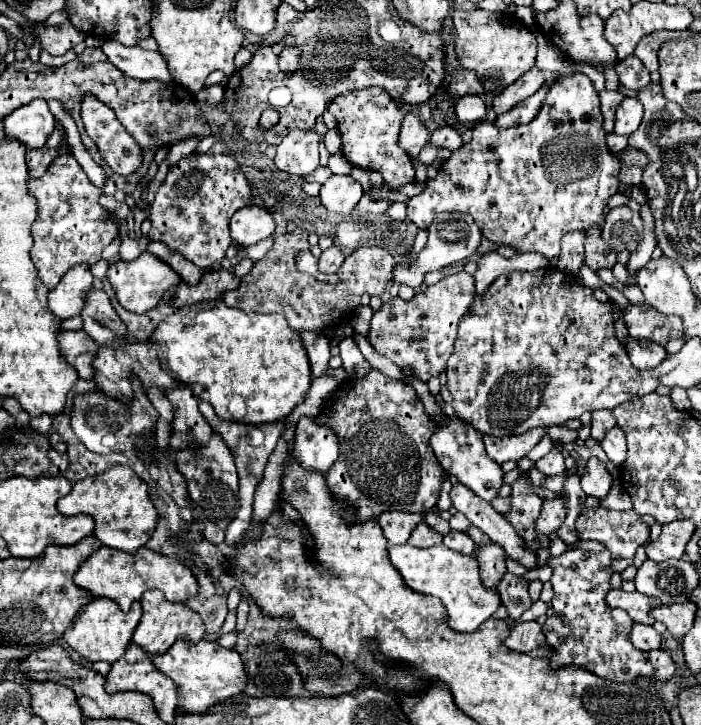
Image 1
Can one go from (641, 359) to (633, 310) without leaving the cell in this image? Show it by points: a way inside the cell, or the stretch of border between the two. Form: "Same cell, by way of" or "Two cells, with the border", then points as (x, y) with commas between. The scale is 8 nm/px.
Two cells, with the border (629, 338), (637, 340), (650, 340), (651, 342), (659, 343), (660, 345), (664, 346)

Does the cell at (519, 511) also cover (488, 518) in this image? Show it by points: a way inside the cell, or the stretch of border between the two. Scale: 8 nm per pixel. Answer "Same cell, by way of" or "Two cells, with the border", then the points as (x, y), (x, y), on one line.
Two cells, with the border (503, 515), (503, 518), (506, 518), (514, 526), (517, 534), (525, 542), (525, 546), (530, 551), (536, 552)

